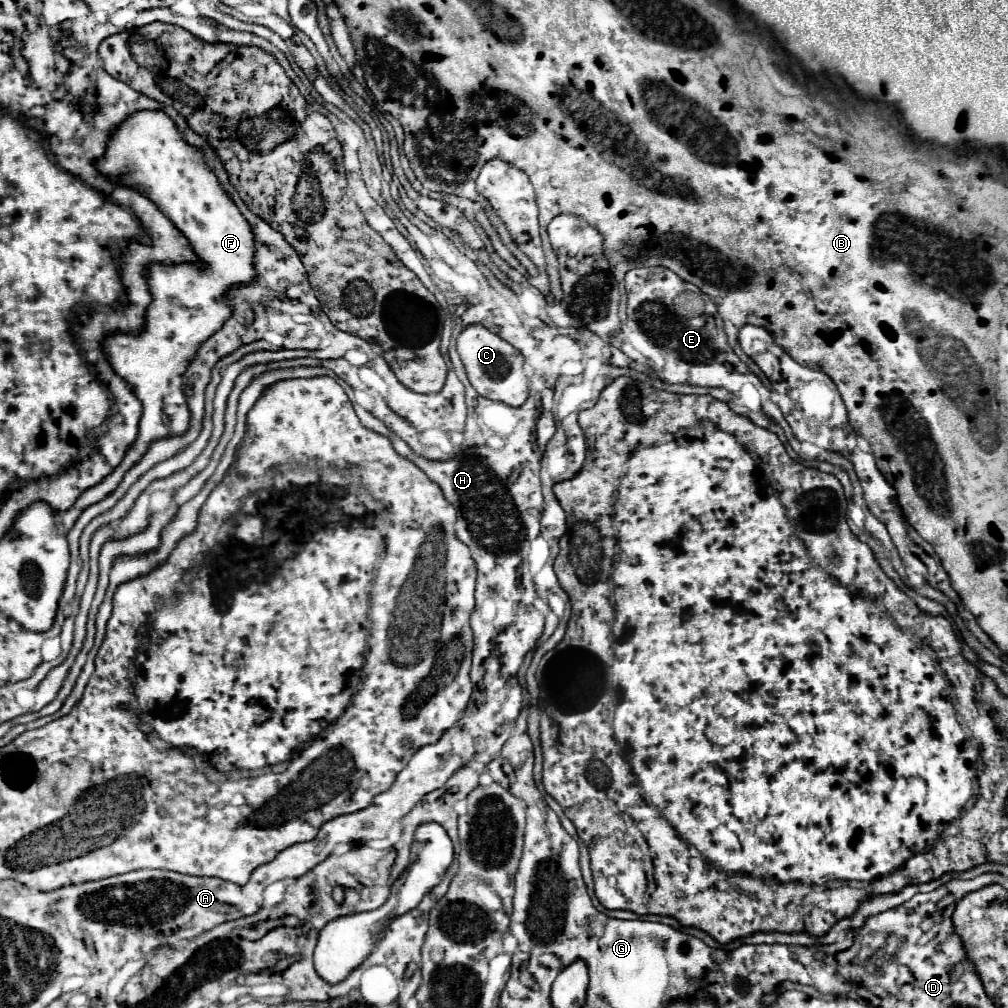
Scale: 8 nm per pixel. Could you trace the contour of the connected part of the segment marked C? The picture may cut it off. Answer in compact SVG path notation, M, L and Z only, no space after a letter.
M470 325L466 327L460 337L456 339L458 355L464 363L466 375L472 383L472 387L486 399L506 403L510 407L522 407L524 401L528 399L528 389L530 389L530 379L524 373L524 357L520 355L518 349L514 349L510 343L500 339L496 333L488 331L486 327L480 325Z

